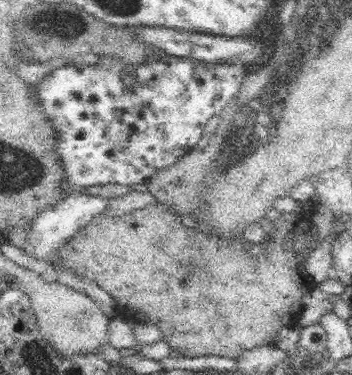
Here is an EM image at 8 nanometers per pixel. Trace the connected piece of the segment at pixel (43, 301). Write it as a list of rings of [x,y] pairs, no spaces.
[[[47,285],[43,287],[43,291],[31,293],[31,304],[37,314],[41,335],[57,346],[57,350],[65,354],[72,354],[77,350],[98,352],[101,344],[108,343],[107,327],[110,317],[104,314],[89,296],[77,294],[67,286]]]

